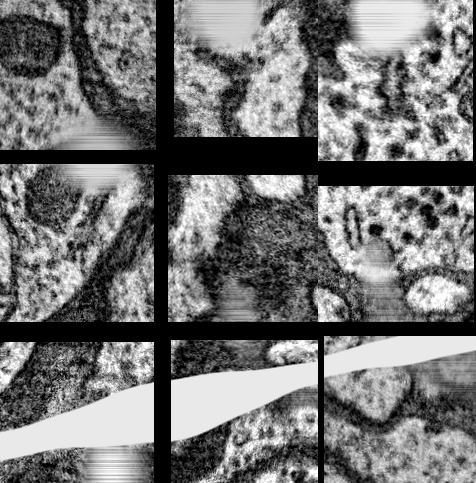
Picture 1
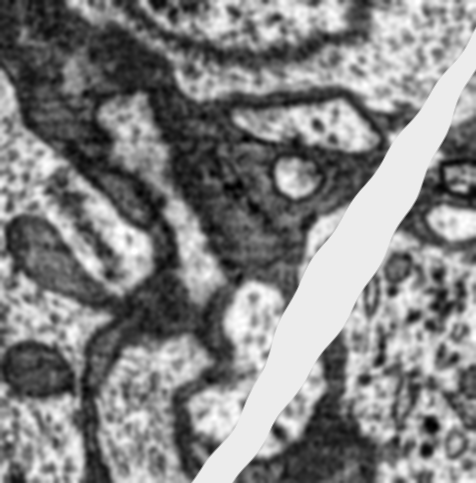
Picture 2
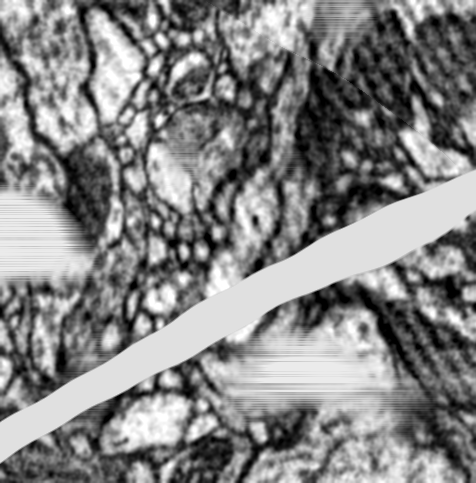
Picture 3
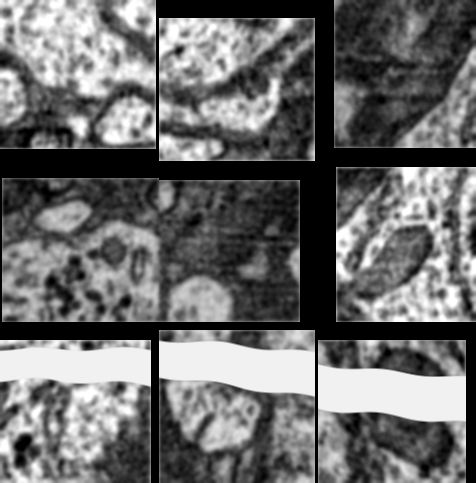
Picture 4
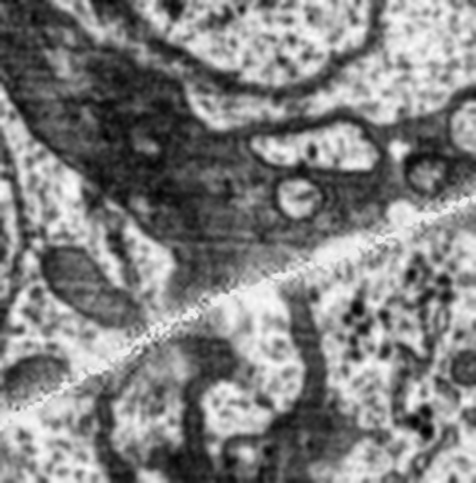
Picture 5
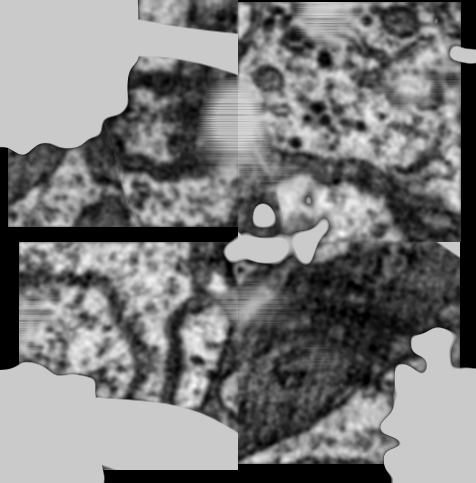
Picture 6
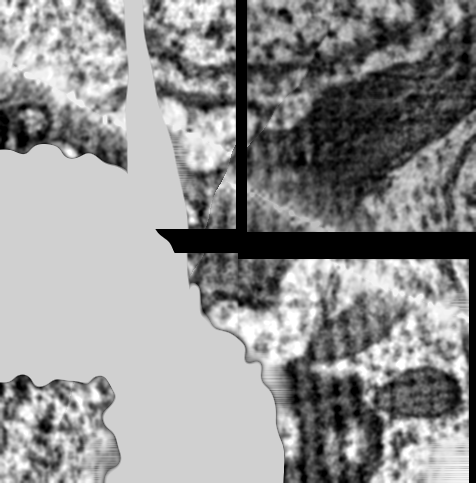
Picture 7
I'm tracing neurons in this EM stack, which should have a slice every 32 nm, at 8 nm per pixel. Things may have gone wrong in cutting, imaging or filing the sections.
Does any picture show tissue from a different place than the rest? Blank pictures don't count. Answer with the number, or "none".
3

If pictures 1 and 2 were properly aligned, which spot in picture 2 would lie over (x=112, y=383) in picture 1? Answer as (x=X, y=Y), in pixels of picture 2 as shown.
(x=114, y=88)

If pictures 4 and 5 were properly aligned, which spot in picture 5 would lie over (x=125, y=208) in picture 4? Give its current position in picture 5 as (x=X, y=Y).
(x=350, y=212)

